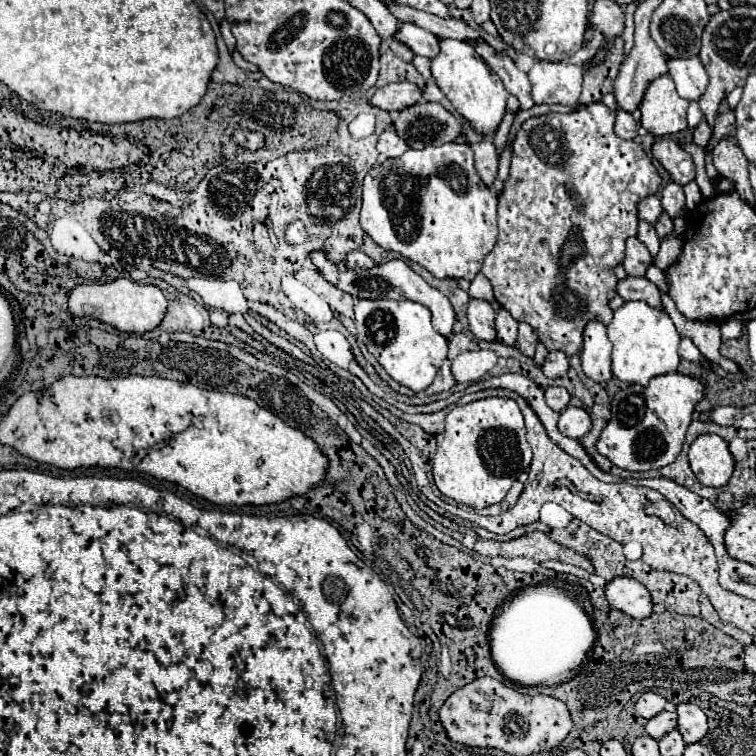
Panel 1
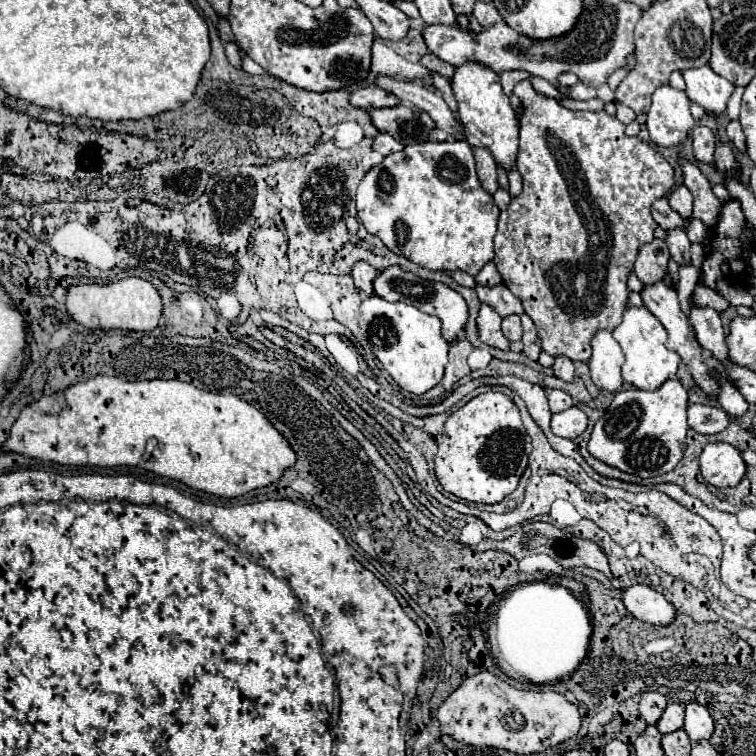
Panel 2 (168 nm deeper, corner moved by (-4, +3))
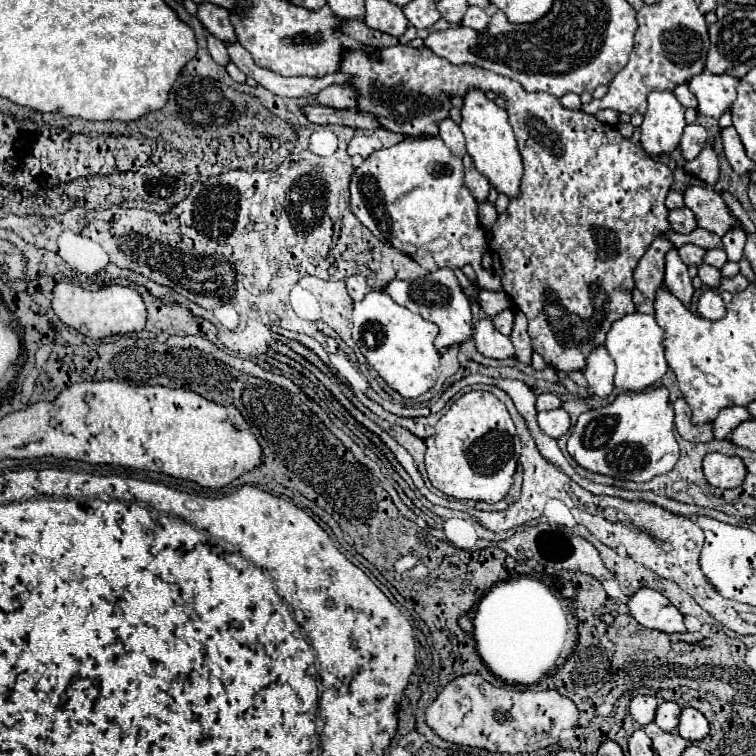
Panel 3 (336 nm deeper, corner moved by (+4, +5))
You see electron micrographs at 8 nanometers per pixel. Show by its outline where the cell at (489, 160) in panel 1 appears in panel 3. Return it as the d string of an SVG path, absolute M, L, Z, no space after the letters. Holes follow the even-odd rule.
M468 154L462 158L462 162L464 162L464 172L466 172L466 176L464 176L466 188L472 192L476 202L484 202L488 198L488 190L490 190L490 184L486 180L486 176L482 176L476 170L476 166L474 166L474 162L472 162L472 158Z

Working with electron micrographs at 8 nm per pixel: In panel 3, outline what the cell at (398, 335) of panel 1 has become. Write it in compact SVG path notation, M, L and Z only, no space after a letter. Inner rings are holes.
M370 290L364 300L354 304L352 338L366 362L382 376L382 380L404 398L418 398L428 392L440 372L440 354L434 348L438 326L396 304L386 292Z

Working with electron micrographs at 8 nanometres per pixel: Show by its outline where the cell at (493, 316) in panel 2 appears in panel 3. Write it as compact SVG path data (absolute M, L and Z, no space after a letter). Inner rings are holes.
M488 318L476 322L476 326L474 326L474 342L476 342L476 350L480 354L484 354L486 358L504 360L504 358L514 356L514 346L512 346L510 338L500 334L494 328L492 320L488 320Z

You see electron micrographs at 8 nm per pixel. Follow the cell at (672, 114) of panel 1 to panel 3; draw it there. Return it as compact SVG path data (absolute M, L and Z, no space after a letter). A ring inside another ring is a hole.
M650 92L648 110L640 126L642 148L648 156L670 154L682 136L686 126L686 108L676 100L672 92Z

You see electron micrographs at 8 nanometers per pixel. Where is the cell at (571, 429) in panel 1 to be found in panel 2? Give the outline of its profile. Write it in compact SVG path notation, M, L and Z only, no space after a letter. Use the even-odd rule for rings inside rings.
M572 406L552 416L552 432L562 438L574 440L586 430L586 426L588 426L588 416L578 406Z

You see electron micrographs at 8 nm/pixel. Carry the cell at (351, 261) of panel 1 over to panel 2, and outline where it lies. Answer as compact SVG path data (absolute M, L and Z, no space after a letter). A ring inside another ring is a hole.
M356 262L352 266L352 278L358 290L362 290L364 294L372 294L372 280L378 276L378 270L374 270L374 266L370 266L368 262Z

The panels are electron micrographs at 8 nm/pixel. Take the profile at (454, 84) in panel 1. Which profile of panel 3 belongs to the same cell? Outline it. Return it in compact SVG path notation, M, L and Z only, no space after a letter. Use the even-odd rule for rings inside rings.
M468 90L468 94L464 96L460 130L466 136L466 150L472 156L474 166L490 180L496 192L506 194L508 198L518 198L524 168L522 168L522 156L518 152L516 138L508 124L506 110L498 108L492 100L488 100L482 90Z

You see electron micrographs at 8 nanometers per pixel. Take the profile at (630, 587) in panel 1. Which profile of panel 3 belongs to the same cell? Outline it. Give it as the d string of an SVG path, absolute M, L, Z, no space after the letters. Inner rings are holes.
M640 588L634 596L628 598L628 608L644 628L654 628L664 634L686 632L684 614L656 590Z

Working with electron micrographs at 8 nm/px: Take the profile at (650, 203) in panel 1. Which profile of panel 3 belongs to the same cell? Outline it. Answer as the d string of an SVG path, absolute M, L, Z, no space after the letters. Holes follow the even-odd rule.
M678 208L678 210L670 210L670 216L668 216L670 224L672 224L672 230L674 232L680 232L680 234L690 234L698 222L696 222L696 216L690 208Z

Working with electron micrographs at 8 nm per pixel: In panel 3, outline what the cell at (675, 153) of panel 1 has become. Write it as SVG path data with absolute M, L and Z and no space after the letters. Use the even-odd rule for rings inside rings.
M704 186L686 188L684 204L696 214L700 228L706 228L718 236L742 226L742 222L728 210L722 196L714 190L706 190Z

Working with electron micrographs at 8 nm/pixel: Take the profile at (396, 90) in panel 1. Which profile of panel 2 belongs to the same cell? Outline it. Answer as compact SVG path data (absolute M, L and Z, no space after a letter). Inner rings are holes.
M368 86L368 88L360 88L350 96L350 104L358 106L358 108L388 108L388 106L396 106L398 98L394 98L394 94L386 94L386 90L382 90L380 86Z

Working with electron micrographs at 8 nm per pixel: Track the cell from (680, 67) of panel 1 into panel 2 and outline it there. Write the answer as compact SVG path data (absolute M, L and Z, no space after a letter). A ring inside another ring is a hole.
M708 64L684 70L682 76L686 80L686 94L692 102L714 114L726 112L728 98L734 90L734 86L726 78L718 76Z

